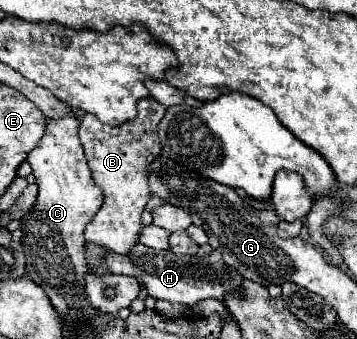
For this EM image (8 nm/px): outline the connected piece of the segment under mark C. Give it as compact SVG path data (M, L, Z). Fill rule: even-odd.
M69 112L57 120L47 120L43 138L27 156L27 162L33 168L33 176L37 178L39 196L31 212L21 218L21 244L27 258L29 278L45 290L51 304L63 318L83 322L89 320L93 312L97 312L85 298L83 290L83 278L89 274L87 262L83 258L83 228L101 208L103 192L91 178L91 168L85 160L85 152L77 136L77 126L79 118L75 112Z

